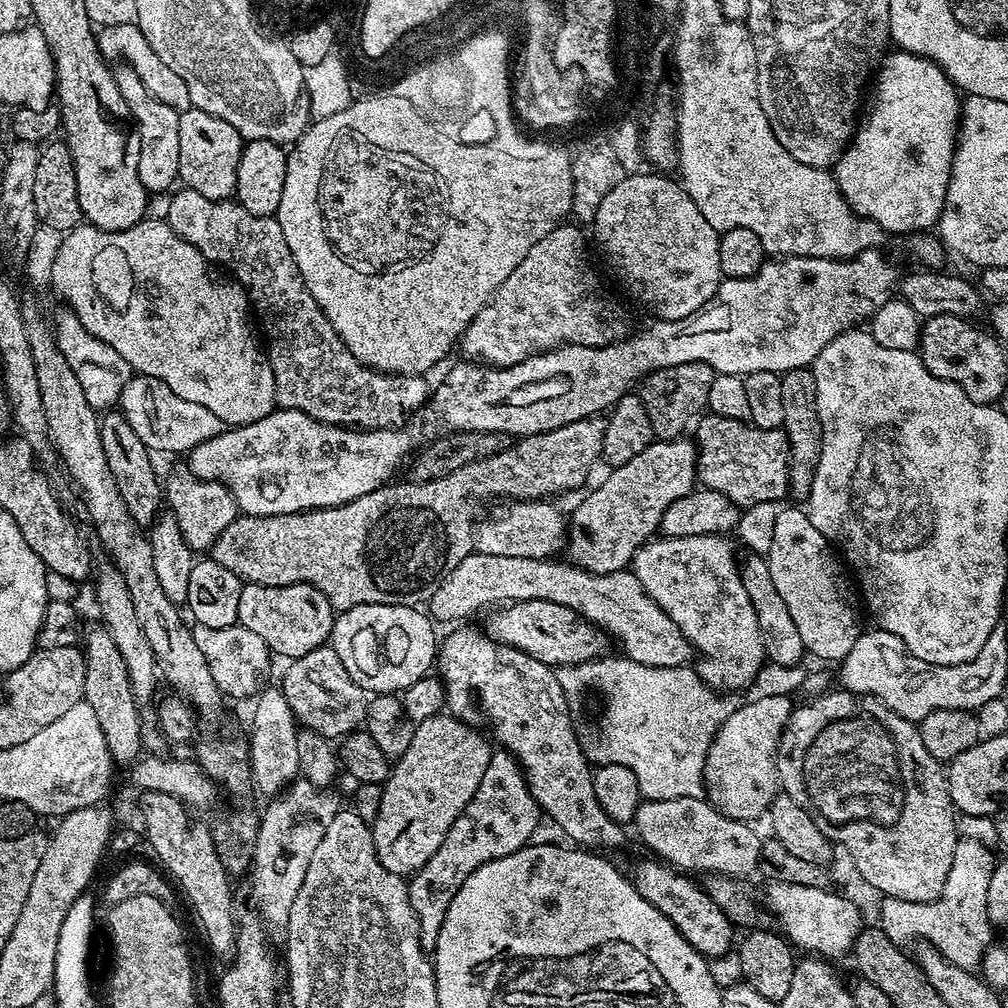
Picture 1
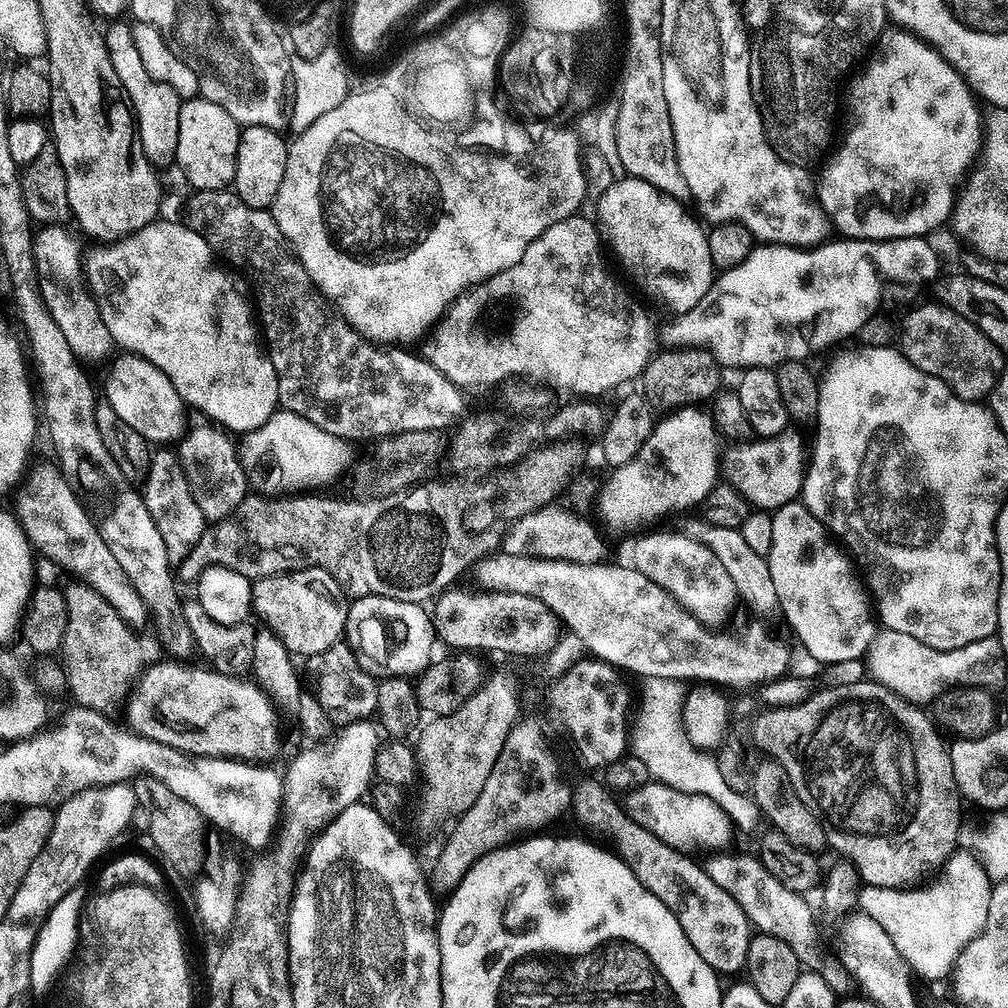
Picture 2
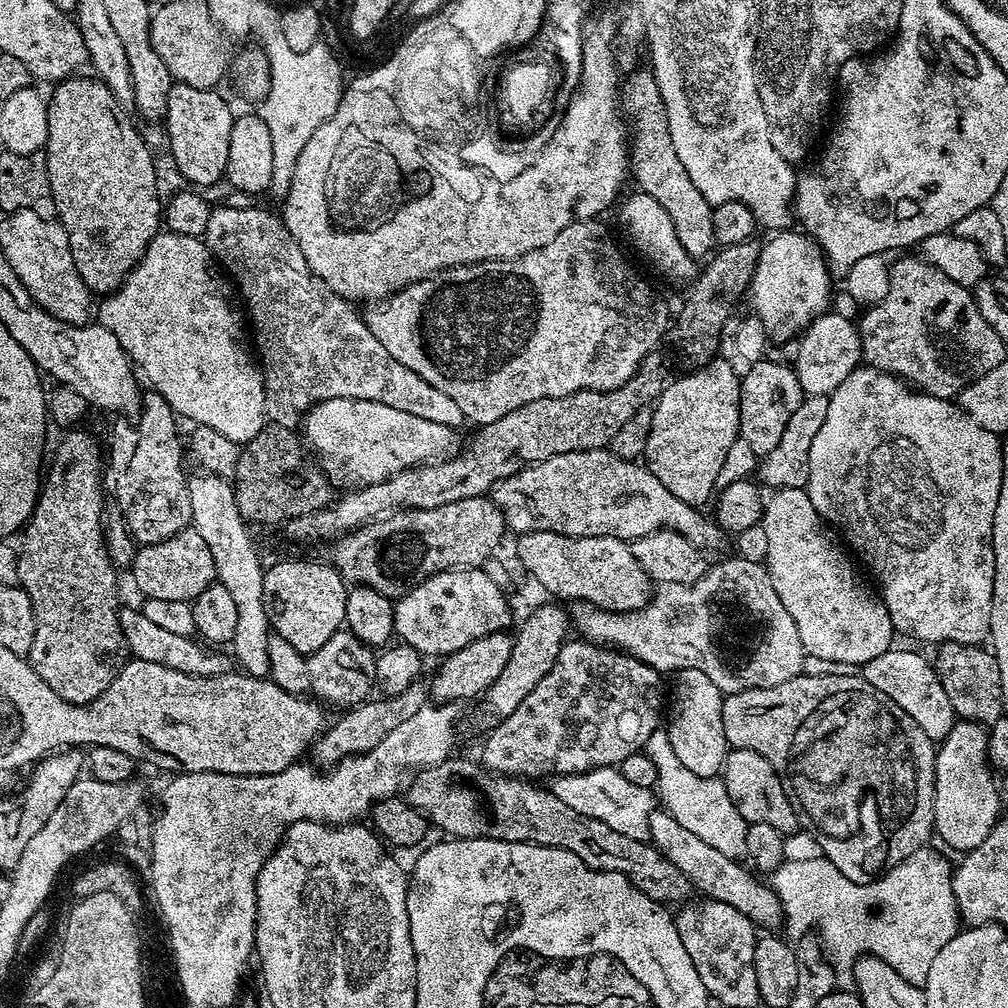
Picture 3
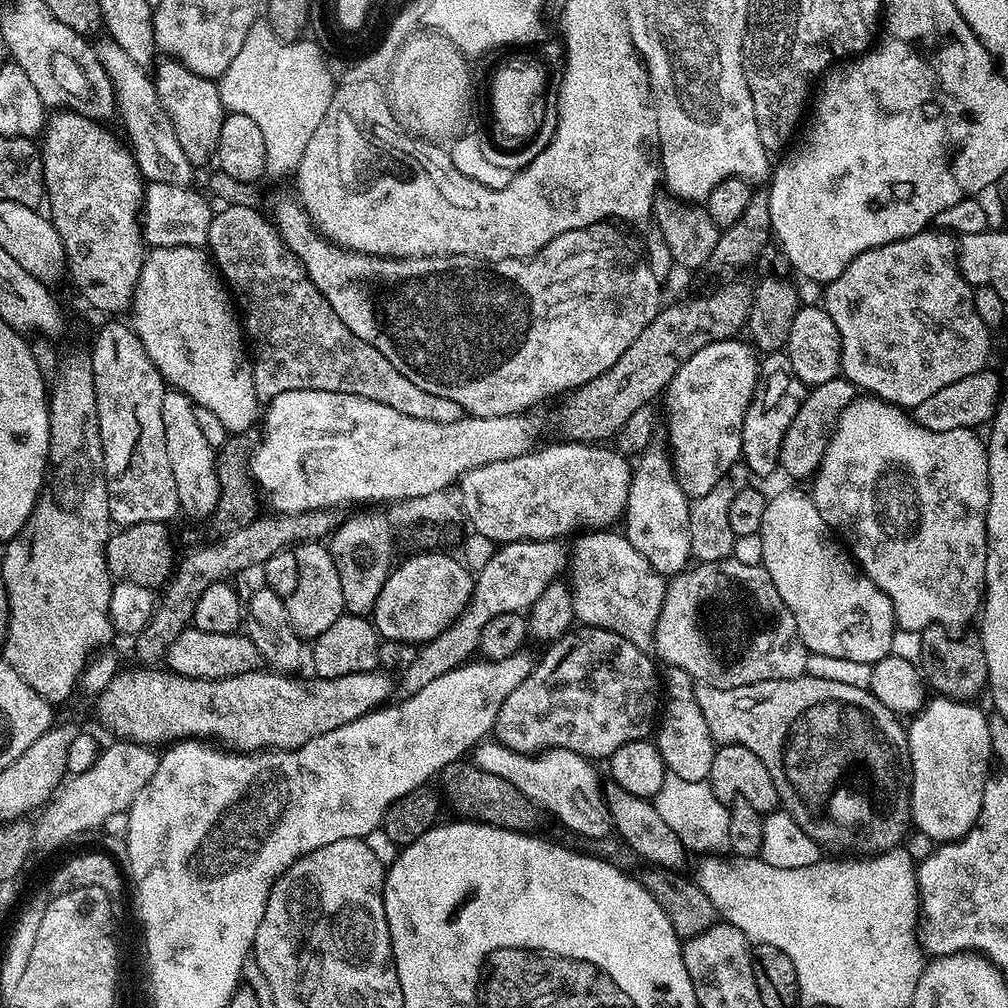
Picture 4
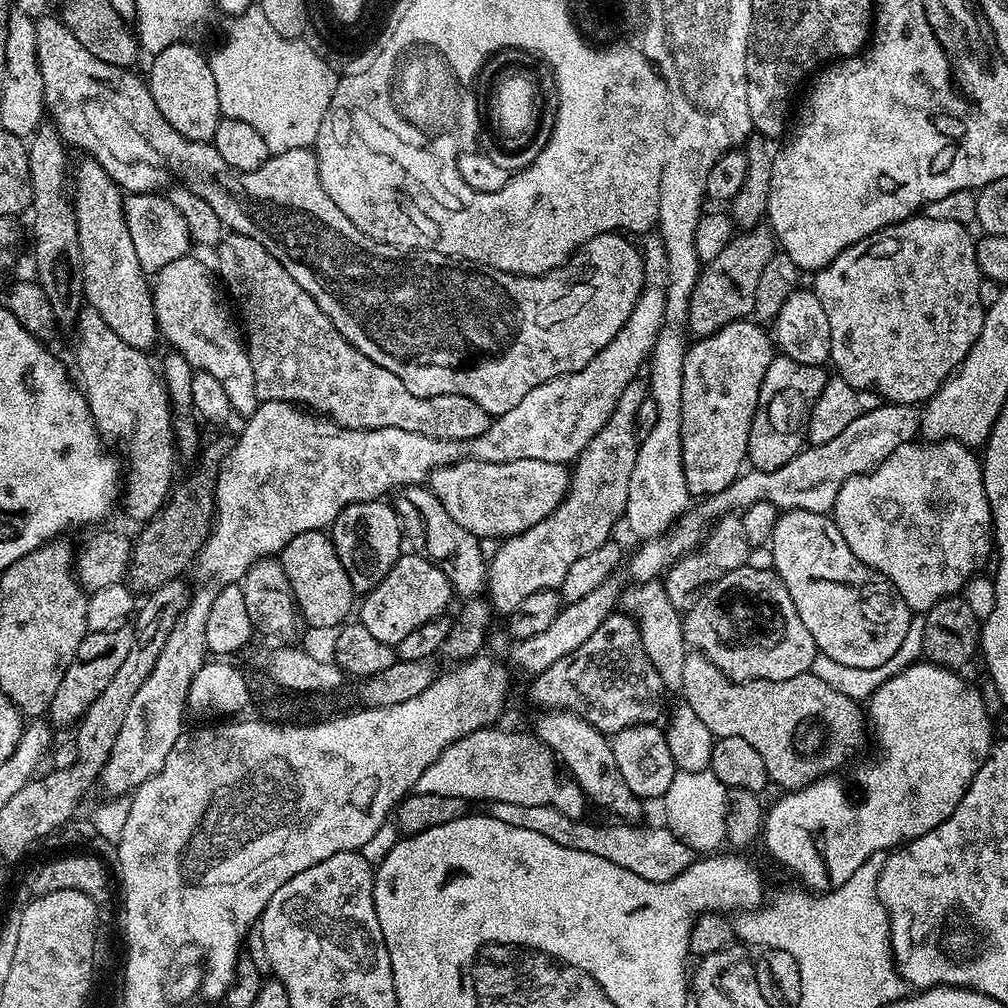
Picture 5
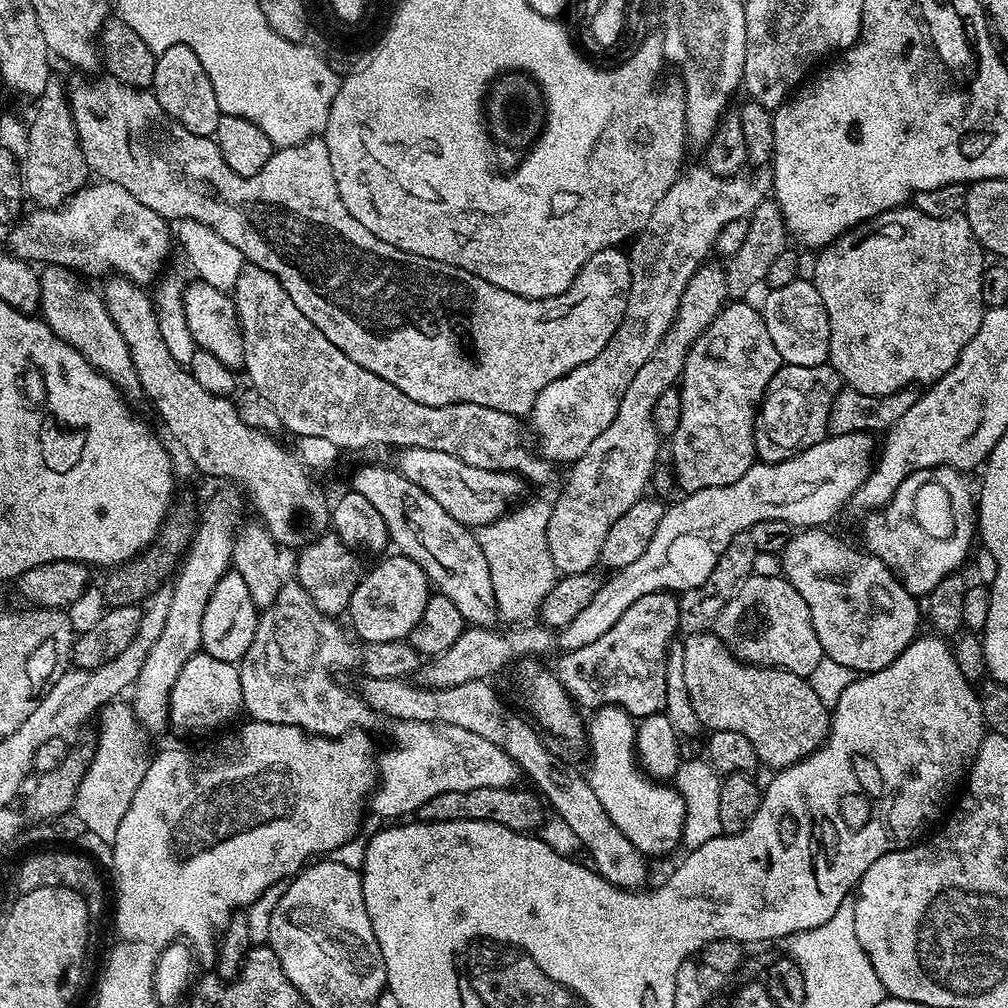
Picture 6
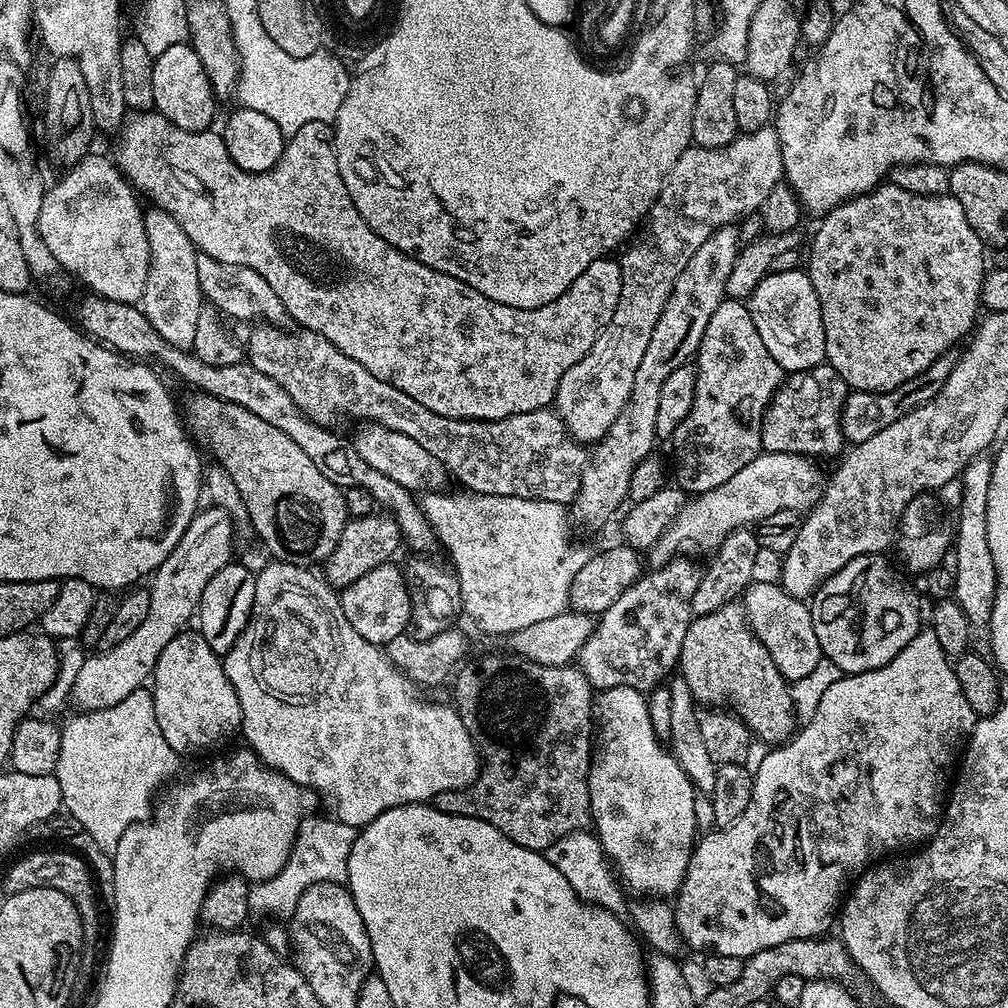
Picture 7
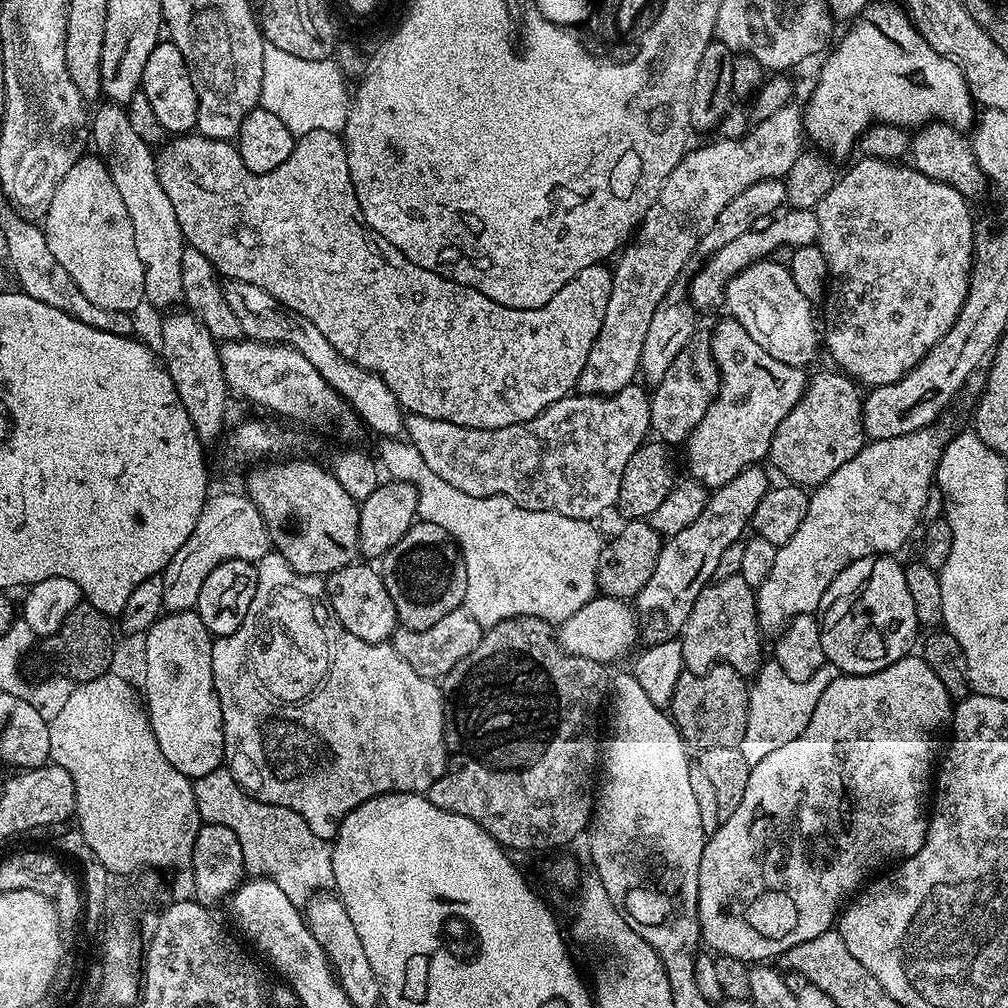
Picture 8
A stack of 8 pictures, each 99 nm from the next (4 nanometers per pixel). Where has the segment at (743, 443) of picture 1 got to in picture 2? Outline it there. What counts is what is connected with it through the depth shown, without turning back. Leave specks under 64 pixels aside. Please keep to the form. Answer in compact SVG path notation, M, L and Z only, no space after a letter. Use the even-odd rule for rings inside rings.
M789 426L776 436L756 438L751 441L736 456L732 464L732 477L730 483L748 500L749 505L756 510L775 510L793 503L804 491L804 474L806 471L806 440L800 432L795 432L795 427Z

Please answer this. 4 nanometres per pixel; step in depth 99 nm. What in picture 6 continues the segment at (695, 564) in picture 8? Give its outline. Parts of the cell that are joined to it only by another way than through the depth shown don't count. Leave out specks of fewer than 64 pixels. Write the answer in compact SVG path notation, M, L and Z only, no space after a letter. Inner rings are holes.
M671 592L646 594L646 598L638 598L638 602L631 604L602 638L590 642L590 646L582 646L582 650L564 652L561 660L554 664L554 671L581 709L620 708L633 718L663 713L668 685L668 649L673 647L675 640L672 639L679 632L679 599Z

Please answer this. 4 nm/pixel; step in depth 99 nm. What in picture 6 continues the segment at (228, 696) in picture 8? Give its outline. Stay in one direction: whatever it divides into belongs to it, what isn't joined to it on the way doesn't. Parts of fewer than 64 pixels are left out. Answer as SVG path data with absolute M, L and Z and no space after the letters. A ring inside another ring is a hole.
M289 582L282 586L278 598L269 608L259 613L254 630L254 642L250 642L250 650L246 650L238 667L242 678L243 711L253 720L270 722L271 724L289 724L295 728L303 728L313 736L341 736L353 730L364 730L374 719L374 713L367 707L355 691L347 692L332 677L332 668L348 668L358 660L357 649L352 649L348 641L349 633L336 625L331 616L322 614L318 606L306 594L306 590L298 582ZM408 721L397 723L396 728L396 745L388 748L385 752L381 751L378 756L378 783L370 797L370 808L377 812L380 816L396 816L392 818L408 818L418 811L426 802L430 802L430 798L438 798L438 794L446 794L447 792L469 792L475 788L511 788L517 783L518 778L521 779L522 772L517 767L514 760L507 756L493 742L486 741L483 736L471 733L470 730L464 730L462 726L452 726L446 724L430 724L420 723L418 721Z

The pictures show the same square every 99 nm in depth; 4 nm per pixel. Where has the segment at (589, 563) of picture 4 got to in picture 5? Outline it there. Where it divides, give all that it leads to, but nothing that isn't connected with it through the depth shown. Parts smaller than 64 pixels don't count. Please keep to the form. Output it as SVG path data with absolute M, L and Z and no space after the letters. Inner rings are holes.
M649 580L635 585L633 592L626 596L627 611L633 616L640 627L640 636L644 639L644 649L654 662L658 674L662 678L665 689L669 693L682 693L682 669L689 653L684 643L684 626L681 613L672 606L661 581Z

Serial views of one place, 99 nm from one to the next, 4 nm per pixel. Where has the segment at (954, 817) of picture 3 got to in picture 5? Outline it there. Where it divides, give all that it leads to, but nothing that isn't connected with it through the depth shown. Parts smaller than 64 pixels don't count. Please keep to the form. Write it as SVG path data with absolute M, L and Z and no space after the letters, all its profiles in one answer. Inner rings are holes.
M921 663L912 664L909 668L901 667L867 701L866 716L871 731L872 728L876 731L876 740L884 751L884 757L870 761L865 768L856 772L864 800L852 805L843 782L829 774L821 776L813 784L807 784L805 788L785 791L776 806L767 811L762 844L768 847L769 854L778 863L796 872L797 878L804 883L801 885L807 886L813 893L823 894L842 886L854 870L862 866L862 862L887 853L907 841L916 840L946 822L962 802L974 774L978 774L992 749L994 724L982 706L979 691L973 685L971 688L960 677L959 671L934 663Z

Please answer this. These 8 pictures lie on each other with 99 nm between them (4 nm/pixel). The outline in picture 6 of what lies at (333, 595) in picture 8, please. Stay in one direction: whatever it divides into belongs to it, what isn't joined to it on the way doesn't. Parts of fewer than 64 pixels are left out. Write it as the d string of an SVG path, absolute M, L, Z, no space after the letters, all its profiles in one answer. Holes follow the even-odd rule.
M399 554L385 555L377 568L372 568L361 575L354 590L354 598L348 603L347 619L352 619L351 631L361 636L364 644L374 642L394 642L407 640L409 634L418 626L422 610L430 595L428 575L410 558ZM388 556L388 557L387 557Z

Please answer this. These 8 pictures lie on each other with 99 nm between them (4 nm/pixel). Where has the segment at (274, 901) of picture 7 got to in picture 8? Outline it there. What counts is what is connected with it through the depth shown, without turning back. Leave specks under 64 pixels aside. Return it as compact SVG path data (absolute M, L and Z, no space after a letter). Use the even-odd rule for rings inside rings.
M224 766L205 776L195 777L192 786L201 821L225 824L238 836L244 871L249 877L273 880L291 900L297 902L304 902L313 893L333 887L332 845L318 838L297 812L277 804L264 804L249 796Z

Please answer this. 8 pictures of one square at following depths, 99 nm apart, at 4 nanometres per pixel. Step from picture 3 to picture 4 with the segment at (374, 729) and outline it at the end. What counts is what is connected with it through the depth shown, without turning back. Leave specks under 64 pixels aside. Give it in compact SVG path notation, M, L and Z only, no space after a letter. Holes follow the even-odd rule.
M516 540L512 544L497 547L486 566L475 573L472 597L464 614L438 638L423 645L417 651L414 662L404 669L398 680L399 695L405 698L418 694L418 690L434 682L434 678L442 678L442 674L473 659L486 630L486 622L490 622L494 614L524 612L538 602L538 594L542 594L542 590L546 590L546 586L550 586L561 575L560 571L563 573L569 567L570 552L562 545L560 540Z

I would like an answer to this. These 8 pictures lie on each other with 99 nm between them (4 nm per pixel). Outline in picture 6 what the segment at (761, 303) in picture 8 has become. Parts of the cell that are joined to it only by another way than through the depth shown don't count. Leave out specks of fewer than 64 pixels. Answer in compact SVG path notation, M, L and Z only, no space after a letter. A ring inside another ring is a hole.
M797 278L788 285L778 286L768 292L769 296L762 303L766 330L770 330L770 338L777 348L781 361L794 366L818 366L828 363L830 350L830 322L826 314L826 306L822 306L822 298L815 284L808 278Z

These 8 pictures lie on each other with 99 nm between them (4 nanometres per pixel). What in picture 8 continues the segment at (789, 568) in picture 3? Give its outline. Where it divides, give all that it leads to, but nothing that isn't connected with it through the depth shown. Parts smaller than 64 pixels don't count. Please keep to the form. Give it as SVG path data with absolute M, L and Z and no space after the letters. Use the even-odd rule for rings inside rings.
M892 554L867 556L861 560L855 560L846 570L842 570L834 578L834 582L826 590L824 600L832 605L823 609L824 616L820 620L820 637L822 638L822 650L827 663L841 673L849 676L865 676L874 674L886 666L901 660L909 651L912 644L912 635L918 631L918 623L915 618L914 601L910 596L910 589L906 584L905 565L896 561Z

